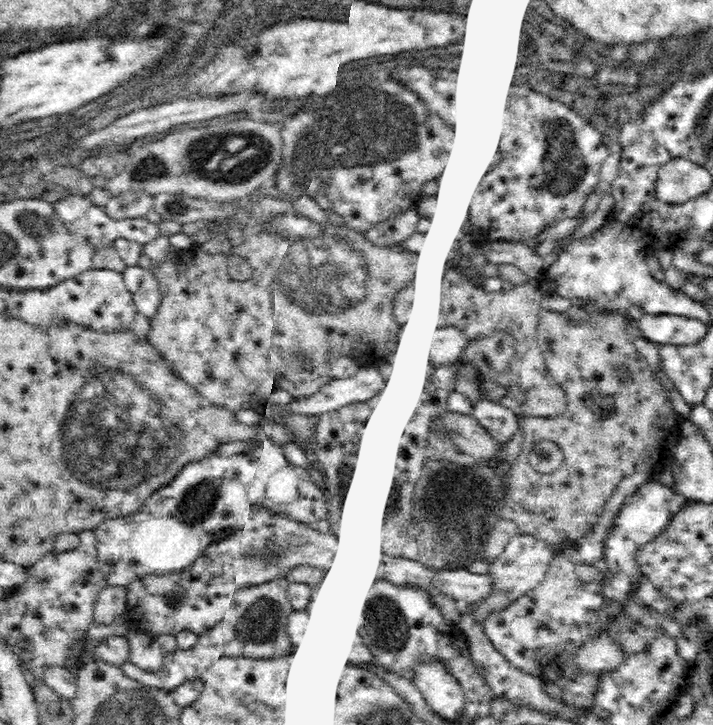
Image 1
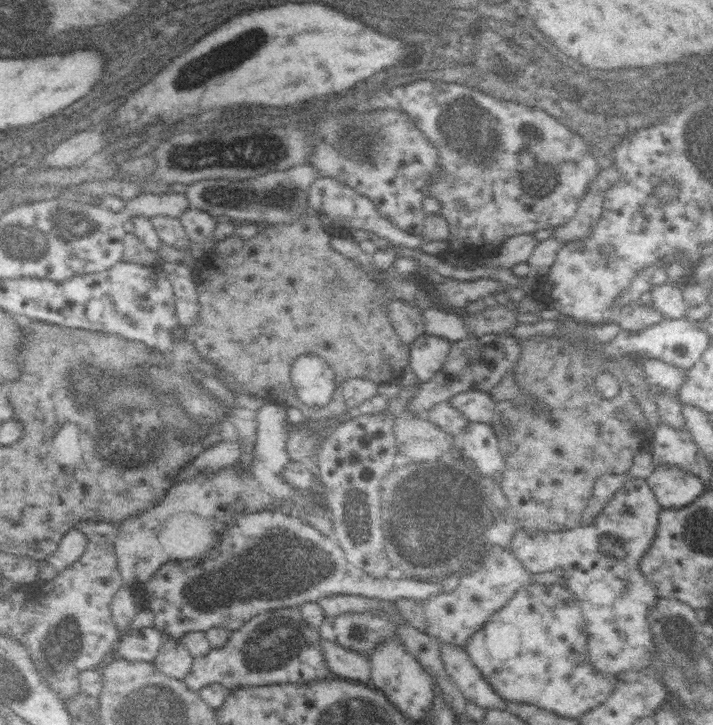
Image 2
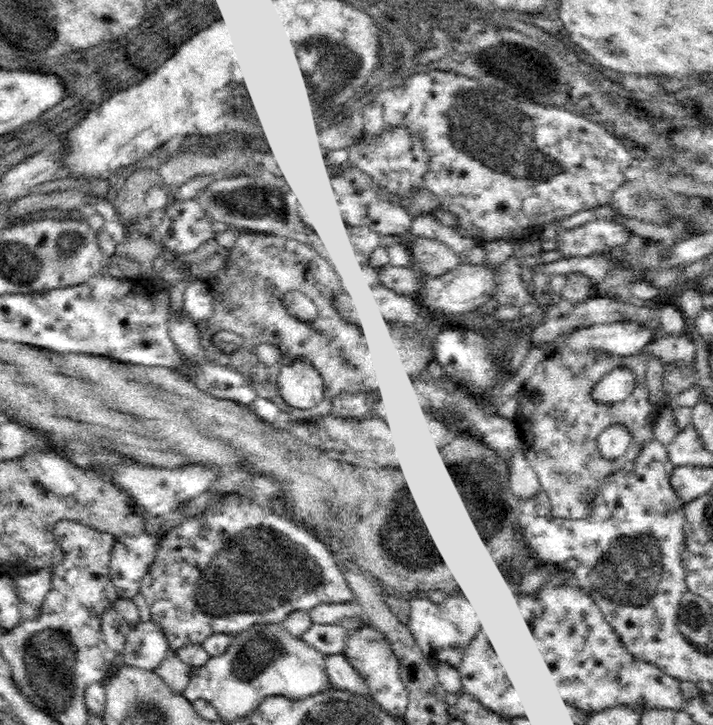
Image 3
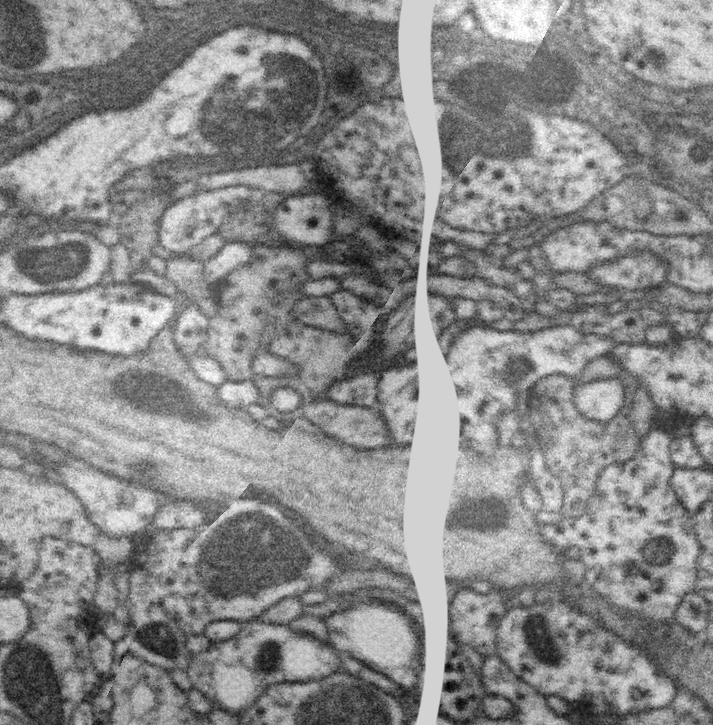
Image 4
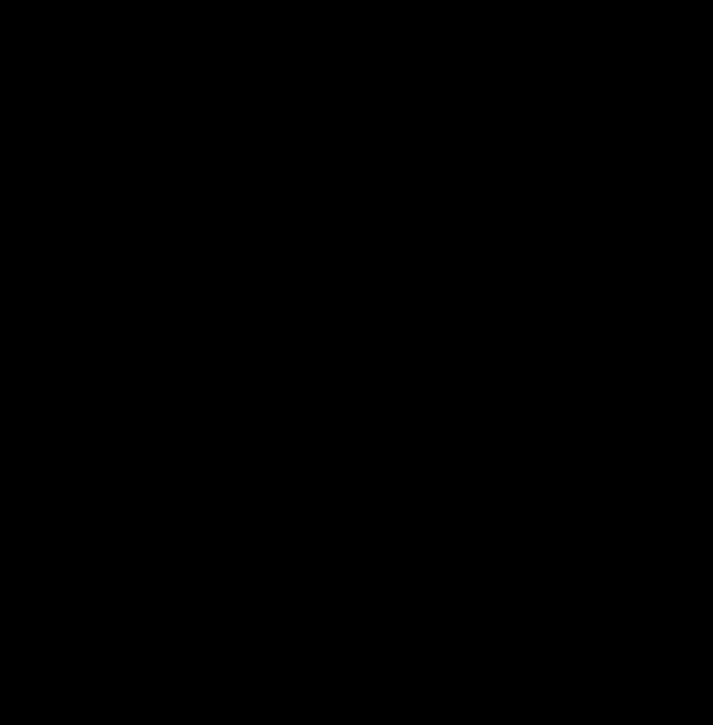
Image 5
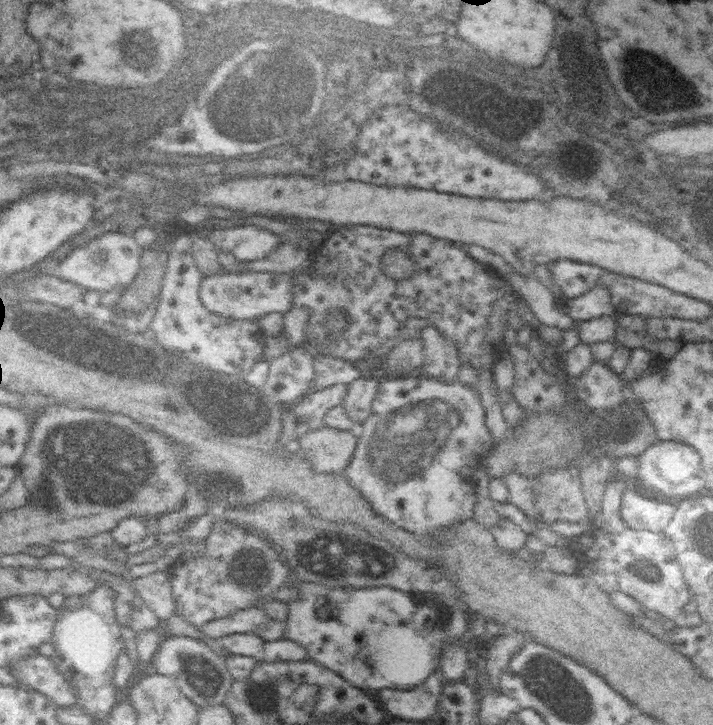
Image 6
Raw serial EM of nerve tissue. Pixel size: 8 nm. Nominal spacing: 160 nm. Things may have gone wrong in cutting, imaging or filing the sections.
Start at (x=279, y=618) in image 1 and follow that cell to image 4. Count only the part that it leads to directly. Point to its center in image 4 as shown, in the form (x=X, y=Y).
(x=233, y=674)

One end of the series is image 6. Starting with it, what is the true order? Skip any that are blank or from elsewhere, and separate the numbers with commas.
6, 4, 3, 2, 1

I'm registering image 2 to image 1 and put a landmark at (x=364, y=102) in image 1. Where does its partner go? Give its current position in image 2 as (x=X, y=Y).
(x=374, y=117)

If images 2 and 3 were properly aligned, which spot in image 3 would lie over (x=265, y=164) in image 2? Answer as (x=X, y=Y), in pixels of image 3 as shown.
(x=249, y=172)

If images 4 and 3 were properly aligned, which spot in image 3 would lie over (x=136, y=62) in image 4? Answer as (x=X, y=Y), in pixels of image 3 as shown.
(x=151, y=52)

